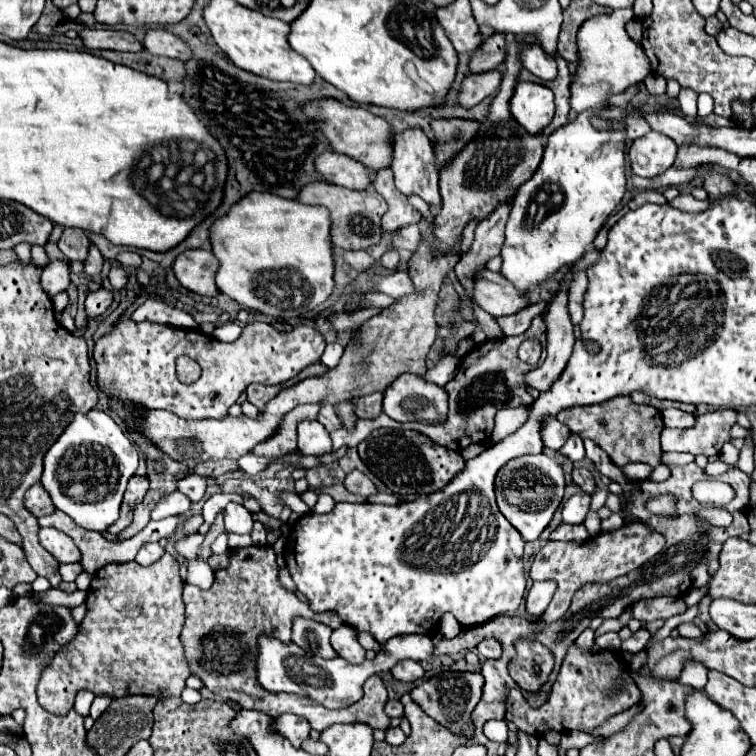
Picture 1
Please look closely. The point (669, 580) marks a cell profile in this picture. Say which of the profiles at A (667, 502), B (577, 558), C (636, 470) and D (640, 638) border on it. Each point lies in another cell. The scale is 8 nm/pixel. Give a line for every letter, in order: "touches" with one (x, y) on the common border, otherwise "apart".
A: touches (661, 513)
B: touches (616, 576)
C: touches (628, 478)
D: apart

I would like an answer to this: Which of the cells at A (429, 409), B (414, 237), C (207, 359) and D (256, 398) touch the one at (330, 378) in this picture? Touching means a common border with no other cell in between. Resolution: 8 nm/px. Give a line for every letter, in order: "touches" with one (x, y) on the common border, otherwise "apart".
A: touches (399, 376)
B: touches (419, 243)
C: touches (183, 417)
D: touches (271, 399)

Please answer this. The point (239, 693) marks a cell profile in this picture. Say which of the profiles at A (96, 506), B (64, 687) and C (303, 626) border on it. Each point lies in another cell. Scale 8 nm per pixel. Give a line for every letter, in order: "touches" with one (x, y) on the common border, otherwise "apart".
A: apart
B: touches (182, 630)
C: touches (309, 618)

